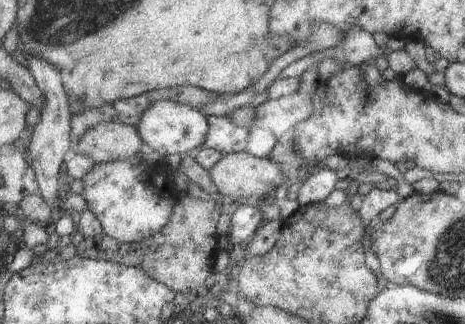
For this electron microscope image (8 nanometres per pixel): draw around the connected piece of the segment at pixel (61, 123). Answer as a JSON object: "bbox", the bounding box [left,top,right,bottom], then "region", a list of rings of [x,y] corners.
{"bbox":[25,56,74,208],"region":[[[34,56],[25,57],[32,76],[38,83],[38,87],[44,94],[46,105],[42,108],[40,121],[31,131],[29,148],[29,161],[35,171],[41,195],[50,202],[51,205],[58,208],[59,200],[62,198],[63,187],[58,182],[58,176],[65,171],[66,162],[73,154],[74,143],[71,140],[71,115],[69,101],[70,96],[66,93],[62,74],[58,68],[54,68],[48,60],[44,58],[34,58]]]}

